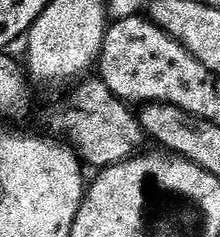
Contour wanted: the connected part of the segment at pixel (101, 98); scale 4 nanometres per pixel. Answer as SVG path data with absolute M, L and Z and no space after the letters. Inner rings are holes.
M84 78L73 88L76 89L68 96L68 109L54 113L48 124L47 131L53 137L60 138L63 132L68 132L67 143L85 165L93 164L96 170L133 160L145 151L144 143L148 144L150 139L139 115L125 101L118 99L106 82L99 78Z

